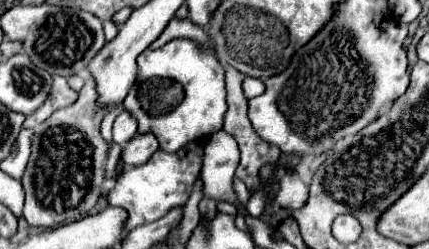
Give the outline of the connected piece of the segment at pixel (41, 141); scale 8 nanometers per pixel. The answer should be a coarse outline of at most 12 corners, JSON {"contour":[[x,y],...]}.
{"contour":[[93,79],[35,129],[29,225],[87,215],[109,145]]}

